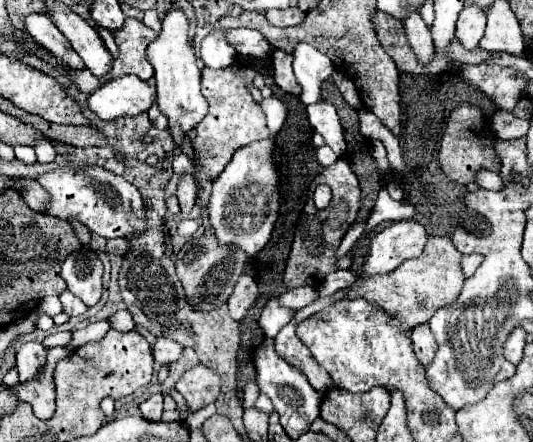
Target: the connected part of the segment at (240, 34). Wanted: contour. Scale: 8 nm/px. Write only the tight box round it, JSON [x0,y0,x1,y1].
[223,28,271,58]

